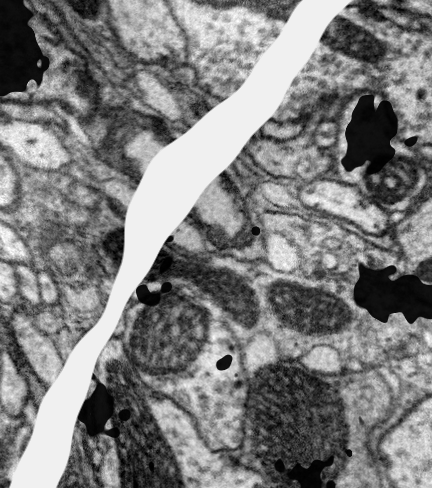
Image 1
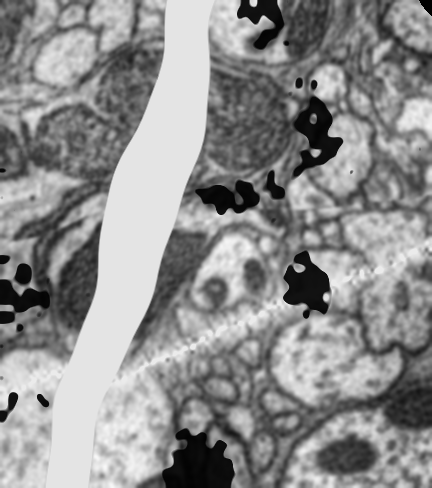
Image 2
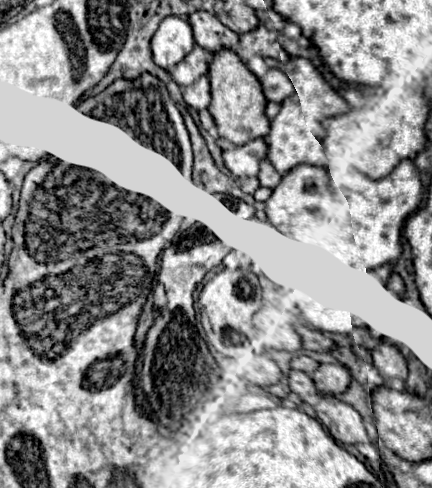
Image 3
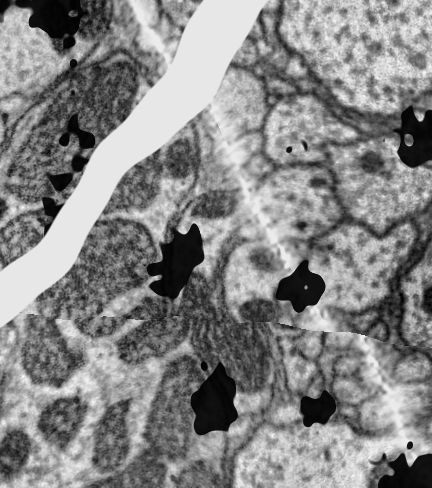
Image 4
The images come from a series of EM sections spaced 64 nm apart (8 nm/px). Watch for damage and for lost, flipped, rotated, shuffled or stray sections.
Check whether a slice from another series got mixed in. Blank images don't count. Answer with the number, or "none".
1

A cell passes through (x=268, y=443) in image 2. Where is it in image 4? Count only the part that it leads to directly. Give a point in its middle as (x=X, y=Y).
(x=415, y=366)

